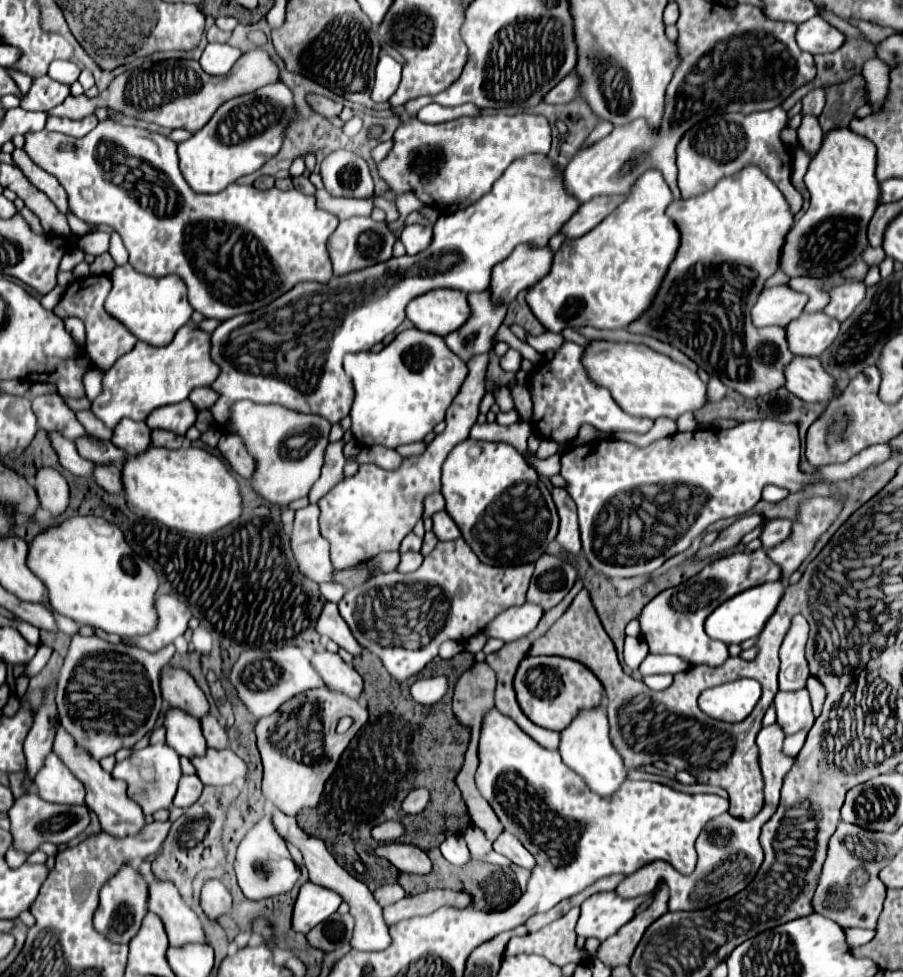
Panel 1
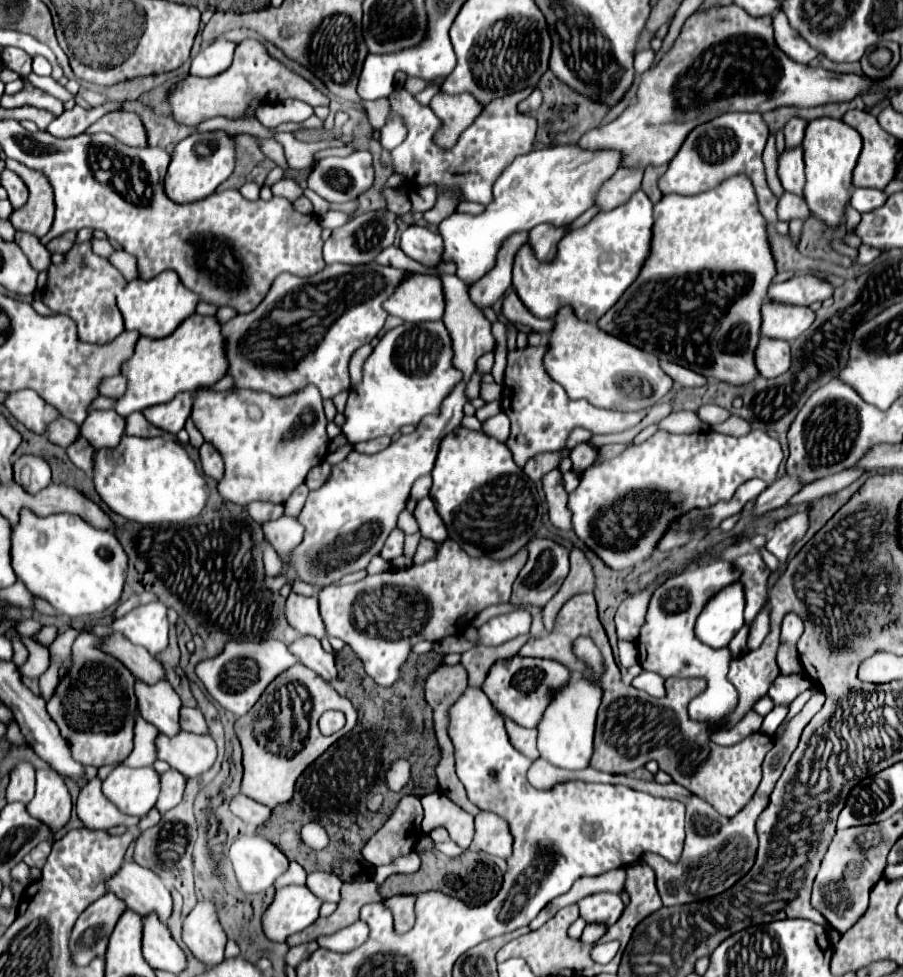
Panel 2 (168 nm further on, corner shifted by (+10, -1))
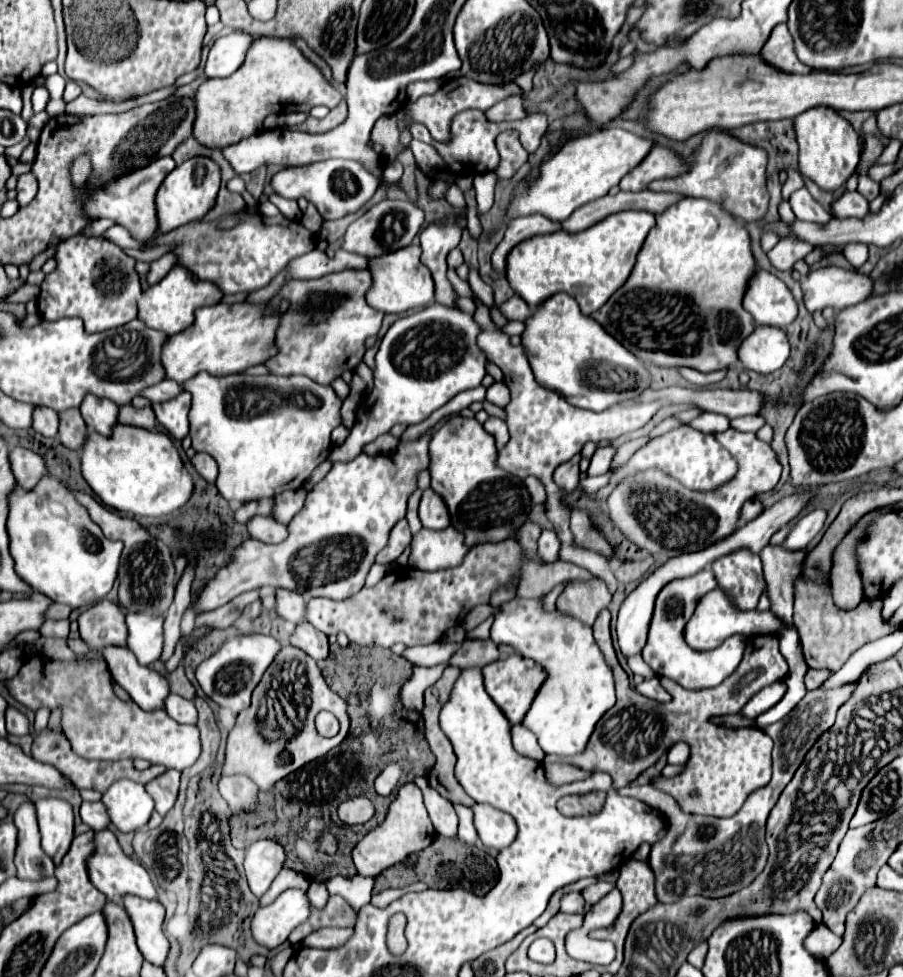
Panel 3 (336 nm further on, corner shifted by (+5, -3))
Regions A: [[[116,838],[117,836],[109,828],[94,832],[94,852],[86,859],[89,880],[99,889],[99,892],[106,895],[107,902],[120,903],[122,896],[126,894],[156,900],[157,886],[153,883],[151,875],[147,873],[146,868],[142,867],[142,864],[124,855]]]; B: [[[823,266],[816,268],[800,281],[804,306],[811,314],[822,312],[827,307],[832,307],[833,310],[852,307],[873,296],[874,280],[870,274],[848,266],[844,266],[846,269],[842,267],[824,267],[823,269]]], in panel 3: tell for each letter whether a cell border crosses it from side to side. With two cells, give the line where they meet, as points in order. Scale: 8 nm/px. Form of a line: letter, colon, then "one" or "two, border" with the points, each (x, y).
A: one
B: one

